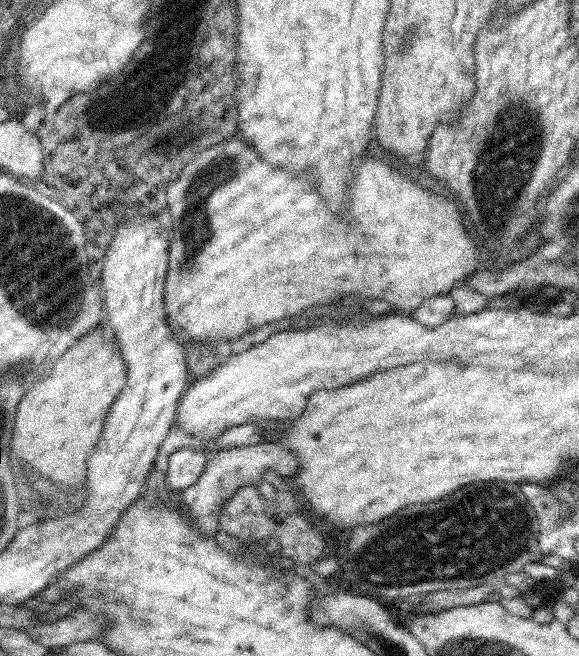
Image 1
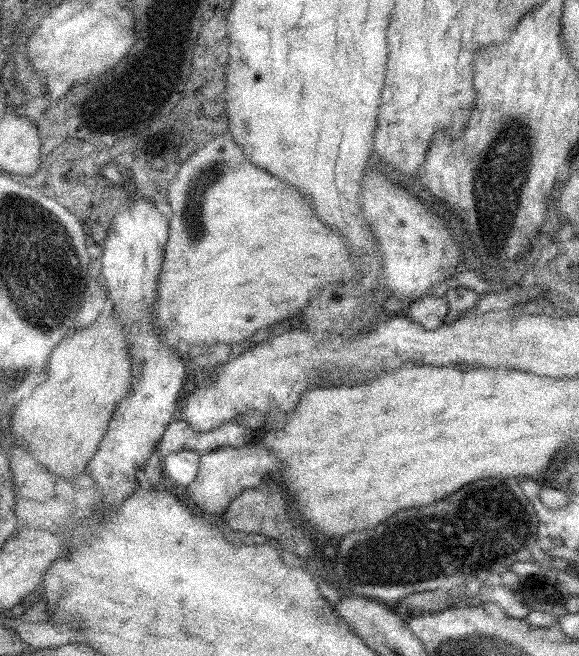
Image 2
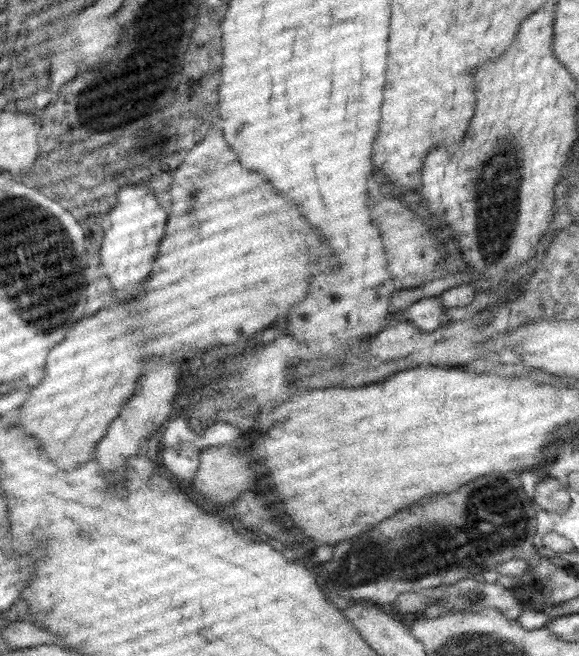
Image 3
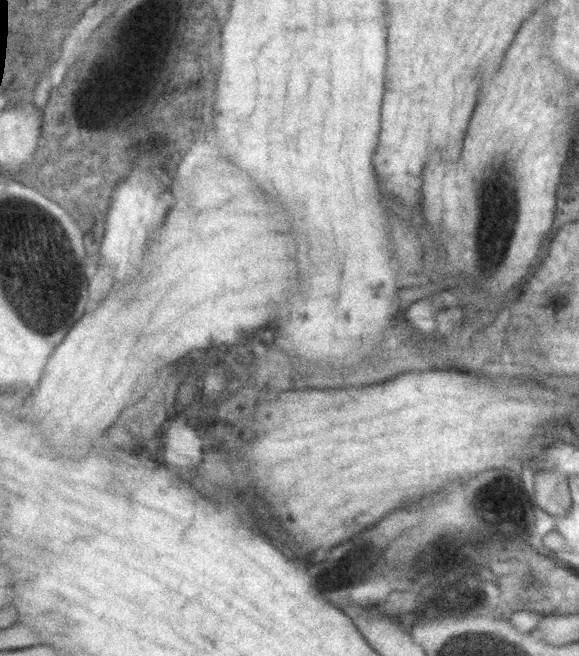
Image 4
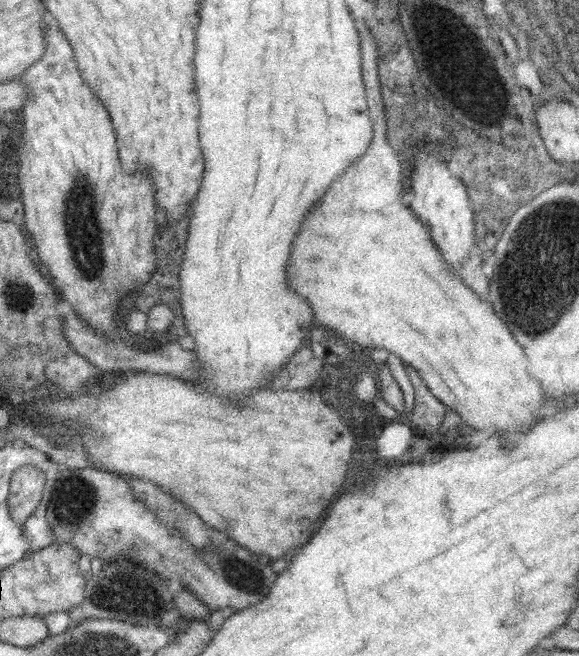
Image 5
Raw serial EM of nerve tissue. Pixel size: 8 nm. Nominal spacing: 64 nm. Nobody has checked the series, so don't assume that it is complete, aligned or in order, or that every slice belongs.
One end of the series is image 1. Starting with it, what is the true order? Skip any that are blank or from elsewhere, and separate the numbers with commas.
1, 2, 3, 4, 5

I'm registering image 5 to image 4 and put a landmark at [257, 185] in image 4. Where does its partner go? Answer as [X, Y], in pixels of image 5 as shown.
[321, 185]

